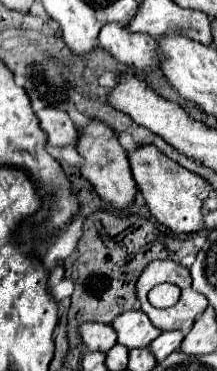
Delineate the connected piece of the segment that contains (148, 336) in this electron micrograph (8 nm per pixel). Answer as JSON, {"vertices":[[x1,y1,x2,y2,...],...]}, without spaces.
{"vertices":[[126,311,118,315,112,323,118,333,118,343,126,345,128,349,134,347,148,347,162,331,150,323,144,311]]}

